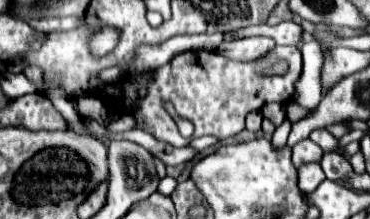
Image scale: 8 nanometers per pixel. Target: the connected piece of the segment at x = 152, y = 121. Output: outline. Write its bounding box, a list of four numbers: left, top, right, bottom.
[137,47,301,147]

